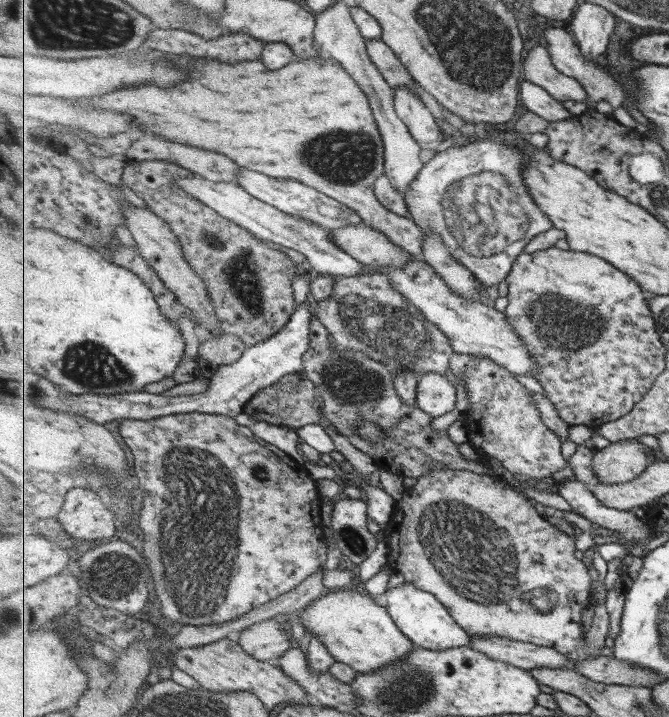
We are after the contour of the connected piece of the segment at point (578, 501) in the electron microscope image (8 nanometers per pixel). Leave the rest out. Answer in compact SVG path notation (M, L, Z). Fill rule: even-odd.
M563 479L557 486L558 494L566 498L573 506L573 512L589 521L608 528L615 535L626 540L650 539L651 528L645 520L631 511L622 511L605 506L595 494L592 486L579 479Z

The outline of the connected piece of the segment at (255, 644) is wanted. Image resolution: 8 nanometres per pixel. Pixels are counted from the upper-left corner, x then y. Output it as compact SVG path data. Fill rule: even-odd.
M275 619L259 622L240 632L239 644L255 658L276 662L295 646Z

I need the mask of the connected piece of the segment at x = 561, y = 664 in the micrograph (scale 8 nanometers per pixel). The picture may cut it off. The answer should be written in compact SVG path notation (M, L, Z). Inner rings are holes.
M471 635L470 639L470 646L477 652L484 652L493 660L502 660L525 670L543 667L576 668L575 660L567 659L566 654L555 648L491 635L488 637Z

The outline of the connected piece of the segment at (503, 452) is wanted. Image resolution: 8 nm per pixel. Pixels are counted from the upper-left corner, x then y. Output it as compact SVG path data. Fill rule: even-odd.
M454 352L453 357L450 361L449 374L452 376L452 379L453 376L462 375L466 380L466 385L468 386L468 391L470 392L470 401L472 402L472 407L468 410L468 412L466 412L464 425L467 430L468 442L473 447L475 447L476 452L479 455L479 459L488 460L488 458L496 458L504 468L515 475L516 478L519 478L519 480L544 480L543 478L550 478L551 474L555 474L555 472L561 472L561 470L565 470L565 466L568 465L568 460L565 460L565 458L563 458L563 454L561 454L561 446L563 446L562 438L557 435L553 429L549 428L547 424L545 424L541 411L534 403L532 392L525 388L525 386L521 384L519 380L516 380L509 369L506 369L500 364L497 364L497 362L493 361L493 359L489 357L467 355Z

